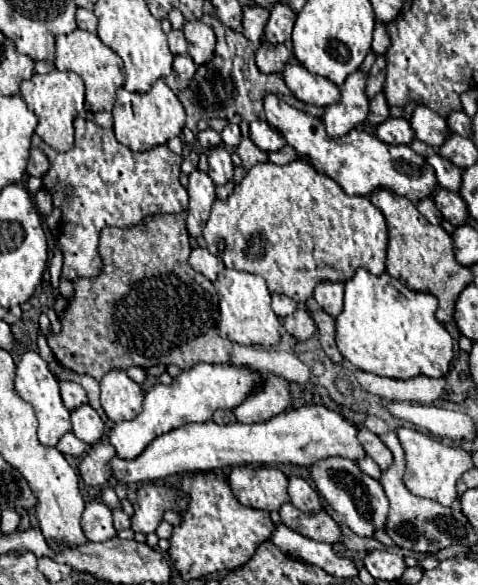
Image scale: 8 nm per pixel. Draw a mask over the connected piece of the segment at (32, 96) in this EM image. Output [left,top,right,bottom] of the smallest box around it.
[21,71,86,151]

